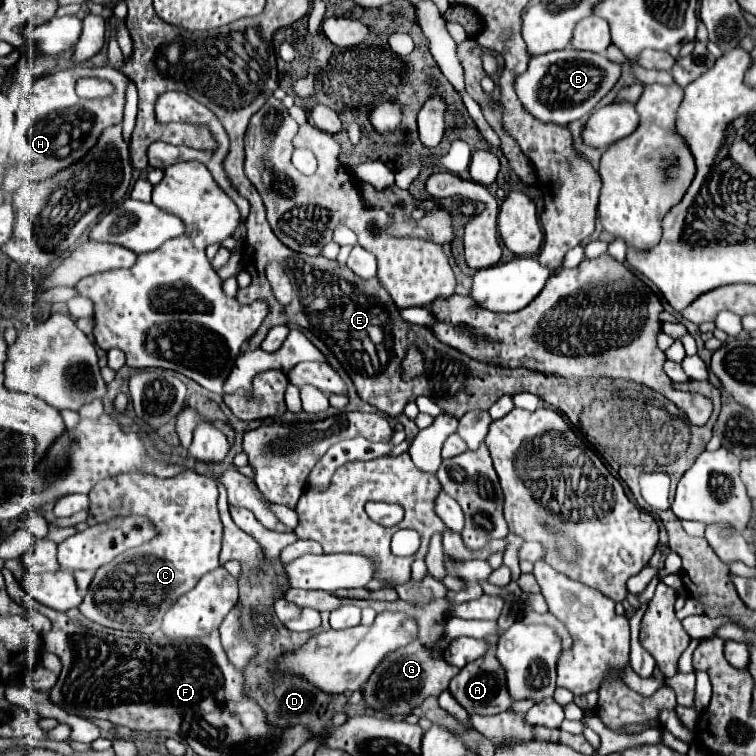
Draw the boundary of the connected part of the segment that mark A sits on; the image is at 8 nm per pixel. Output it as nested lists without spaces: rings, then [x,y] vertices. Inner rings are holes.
[[[491,650],[485,656],[481,656],[479,660],[475,660],[471,664],[467,664],[465,668],[461,668],[461,672],[451,680],[449,692],[457,698],[457,702],[469,714],[501,714],[501,712],[509,710],[511,704],[513,704],[513,698],[507,690],[505,670],[503,670],[501,662],[497,660],[497,656]]]

